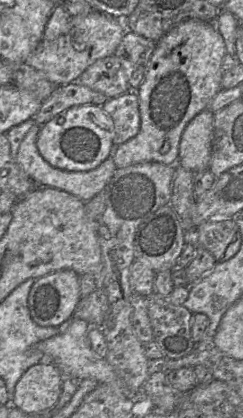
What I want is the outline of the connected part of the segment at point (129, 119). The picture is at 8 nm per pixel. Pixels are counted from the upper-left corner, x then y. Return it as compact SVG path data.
M134 93L110 97L102 105L115 127L115 146L135 137L141 125L139 98Z

